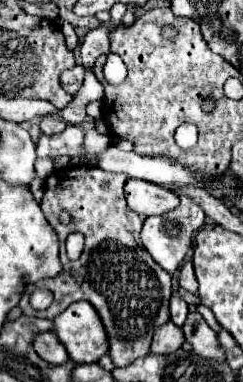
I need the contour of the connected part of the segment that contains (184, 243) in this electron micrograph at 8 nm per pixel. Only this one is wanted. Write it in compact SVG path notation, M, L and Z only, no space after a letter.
M181 196L180 204L176 209L162 213L162 215L156 215L156 217L148 217L144 221L142 245L154 257L154 261L158 261L158 265L164 267L164 271L174 275L178 271L178 267L182 265L186 251L191 248L194 233L203 226L204 219L205 213L201 210L201 207L191 199Z

